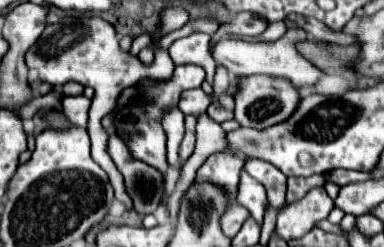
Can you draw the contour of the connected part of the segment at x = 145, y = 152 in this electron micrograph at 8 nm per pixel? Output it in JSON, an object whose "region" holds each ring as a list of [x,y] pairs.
{"region":[[[178,65],[174,71],[174,79],[172,81],[152,81],[152,79],[144,79],[140,81],[140,97],[132,107],[120,109],[120,115],[116,119],[116,129],[118,135],[124,139],[124,143],[130,147],[132,155],[152,167],[156,167],[162,175],[166,175],[168,169],[168,161],[166,161],[166,135],[160,127],[160,119],[162,115],[178,105],[178,97],[182,89],[192,89],[192,87],[200,87],[204,81],[204,69],[200,65]]]}

